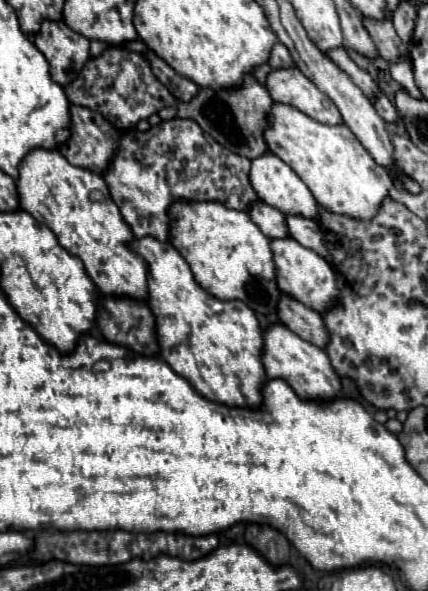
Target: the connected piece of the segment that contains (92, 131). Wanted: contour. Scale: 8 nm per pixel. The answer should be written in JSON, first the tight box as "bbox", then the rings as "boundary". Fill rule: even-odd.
{"bbox":[60,104,120,174],"boundary":[[[72,104],[70,106],[70,136],[64,144],[60,144],[60,154],[74,166],[88,168],[92,172],[102,174],[112,154],[116,152],[118,138],[120,138],[120,132],[110,122],[106,122],[100,112]]]}

